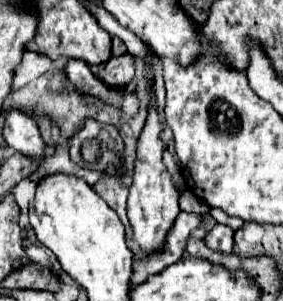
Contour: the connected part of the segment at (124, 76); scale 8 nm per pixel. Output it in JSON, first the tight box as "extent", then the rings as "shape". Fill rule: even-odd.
{"extent":[97,52,135,86],"shape":[[[127,52],[127,54],[121,54],[121,56],[113,56],[97,76],[111,86],[129,84],[135,76],[135,58],[133,58],[133,54]]]}

